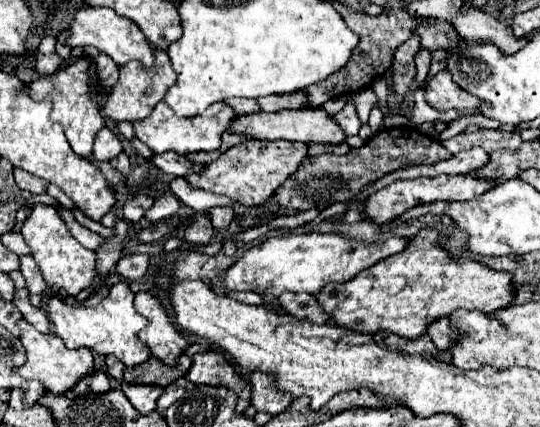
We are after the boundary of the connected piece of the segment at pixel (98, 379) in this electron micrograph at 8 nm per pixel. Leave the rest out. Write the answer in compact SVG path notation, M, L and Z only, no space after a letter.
M93 370L93 374L87 374L73 390L77 394L83 394L83 392L107 392L109 388L111 388L109 376L103 370Z

